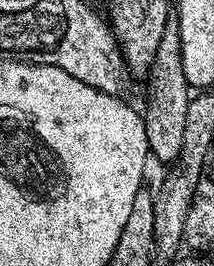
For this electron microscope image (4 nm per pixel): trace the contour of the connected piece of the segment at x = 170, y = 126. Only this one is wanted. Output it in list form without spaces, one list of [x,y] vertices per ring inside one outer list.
[[[169,25],[162,33],[162,41],[158,41],[158,53],[152,62],[152,69],[146,76],[148,95],[152,104],[143,108],[146,141],[151,158],[163,165],[171,165],[180,157],[184,130],[186,129],[186,109],[190,98],[190,88],[186,75],[182,73],[182,53],[180,52],[180,29]]]

